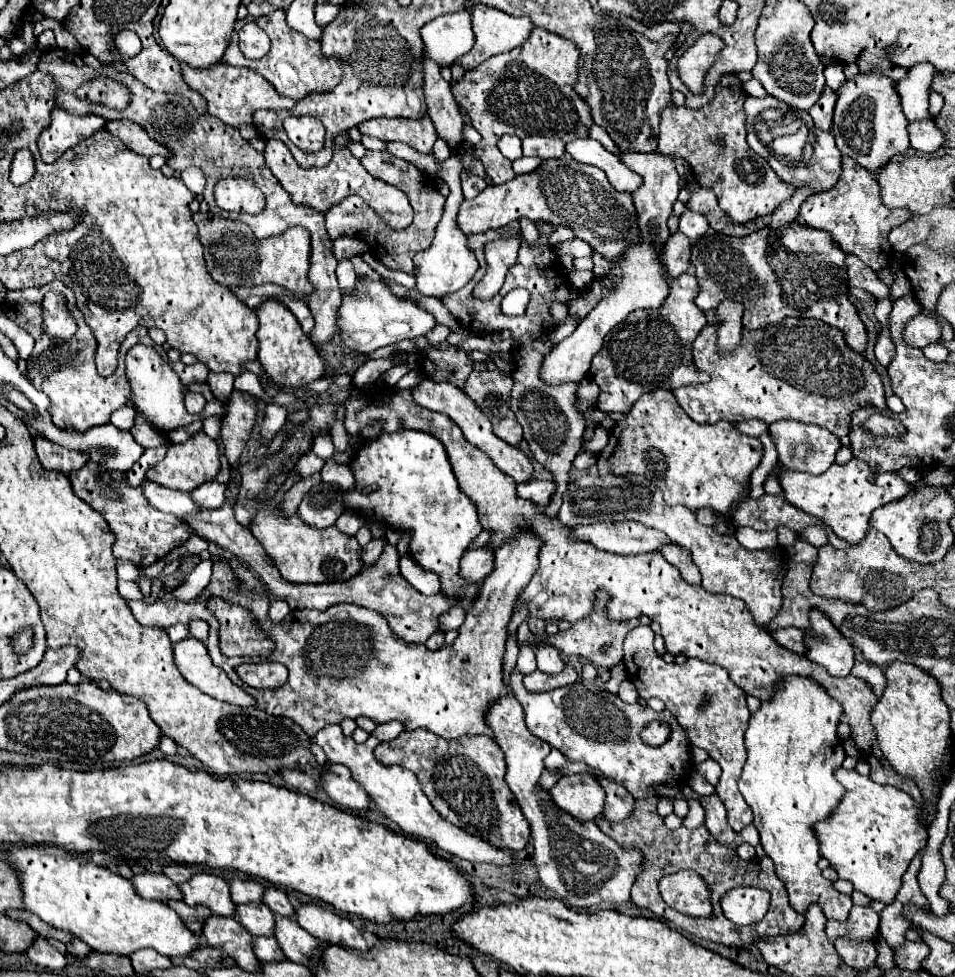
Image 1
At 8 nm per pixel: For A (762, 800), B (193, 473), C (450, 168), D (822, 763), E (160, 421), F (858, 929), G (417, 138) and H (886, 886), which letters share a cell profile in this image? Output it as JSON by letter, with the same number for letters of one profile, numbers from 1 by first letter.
{"A":1,"B":2,"C":3,"D":1,"E":4,"F":5,"G":6,"H":7}

